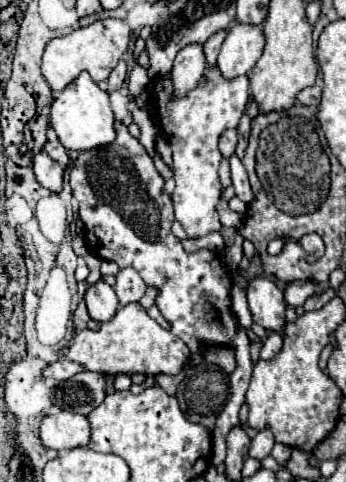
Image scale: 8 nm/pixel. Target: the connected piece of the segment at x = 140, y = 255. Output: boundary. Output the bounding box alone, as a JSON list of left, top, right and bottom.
[70,121,254,465]

